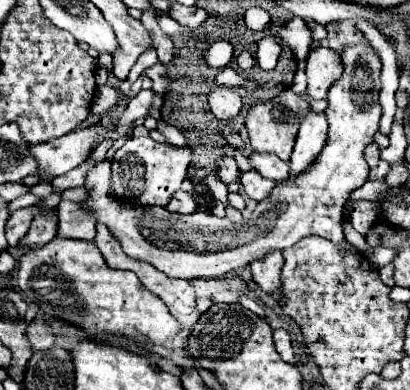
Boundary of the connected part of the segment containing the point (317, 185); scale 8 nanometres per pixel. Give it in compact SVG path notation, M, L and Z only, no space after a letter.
M345 46L341 58L343 74L333 82L327 94L328 138L323 152L307 172L275 186L273 194L261 202L261 216L249 218L247 224L243 222L237 226L237 240L233 238L233 222L219 222L213 214L195 212L183 216L171 214L161 206L137 206L125 198L117 198L109 190L111 162L107 158L87 170L85 188L89 194L81 200L81 208L93 214L95 222L109 228L129 258L149 262L169 278L219 278L231 270L249 266L253 260L273 250L289 248L305 236L327 238L343 254L359 254L361 250L355 246L345 248L341 210L347 196L363 186L369 174L363 152L373 142L383 114L379 104L381 58L371 46Z

